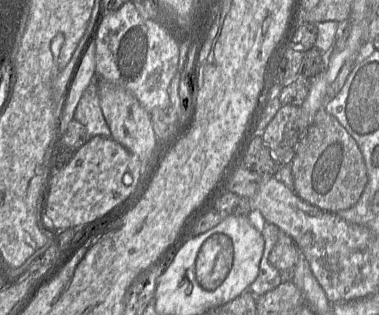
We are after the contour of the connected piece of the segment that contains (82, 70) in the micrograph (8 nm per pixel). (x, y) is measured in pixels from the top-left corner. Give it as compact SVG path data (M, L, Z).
M90 38L76 67L60 128L60 134L63 134L67 130L69 123L74 119L76 107L85 89L93 80L98 80L96 74L96 38Z

